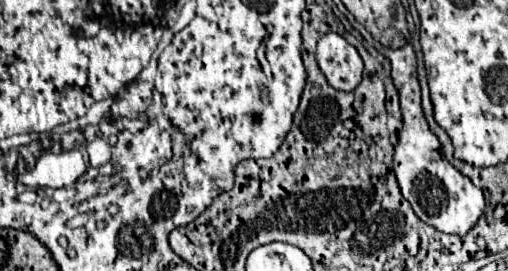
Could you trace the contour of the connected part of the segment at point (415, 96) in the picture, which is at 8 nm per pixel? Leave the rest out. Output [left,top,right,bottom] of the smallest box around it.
[379,44,485,236]

